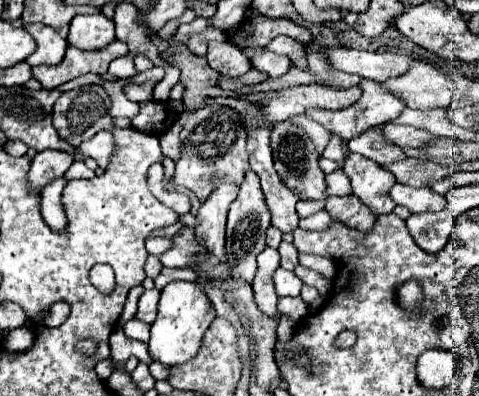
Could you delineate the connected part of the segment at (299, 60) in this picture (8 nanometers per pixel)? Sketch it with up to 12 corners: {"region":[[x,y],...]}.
{"region":[[287,35],[271,39],[265,49],[287,55],[297,67],[305,67],[305,51]]}

